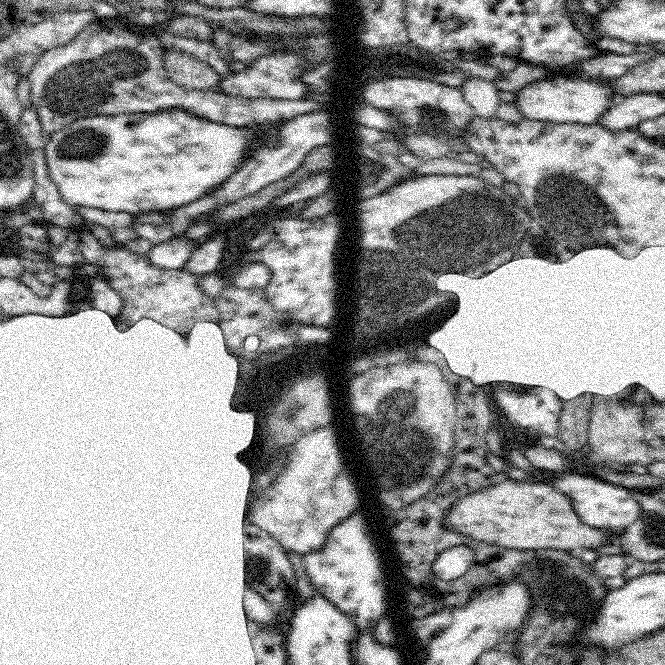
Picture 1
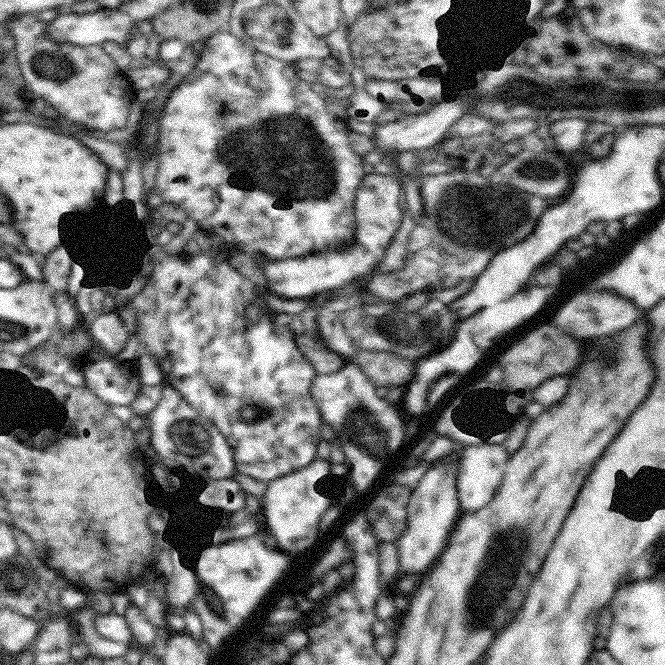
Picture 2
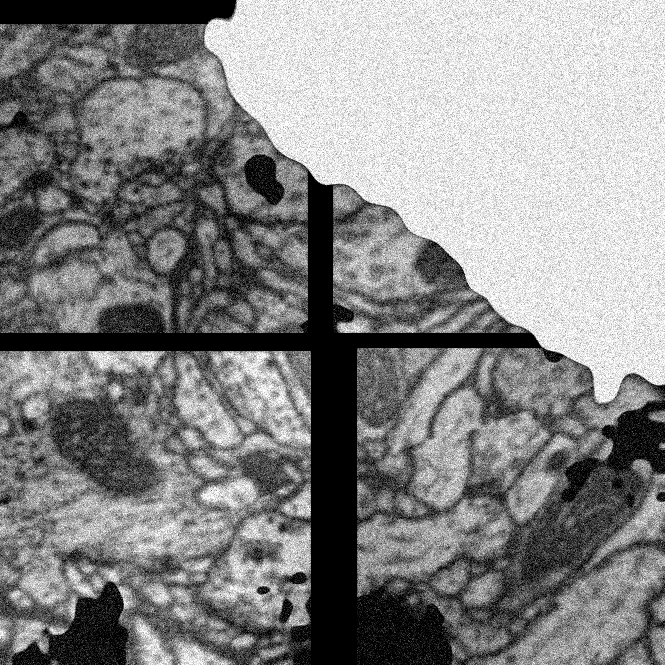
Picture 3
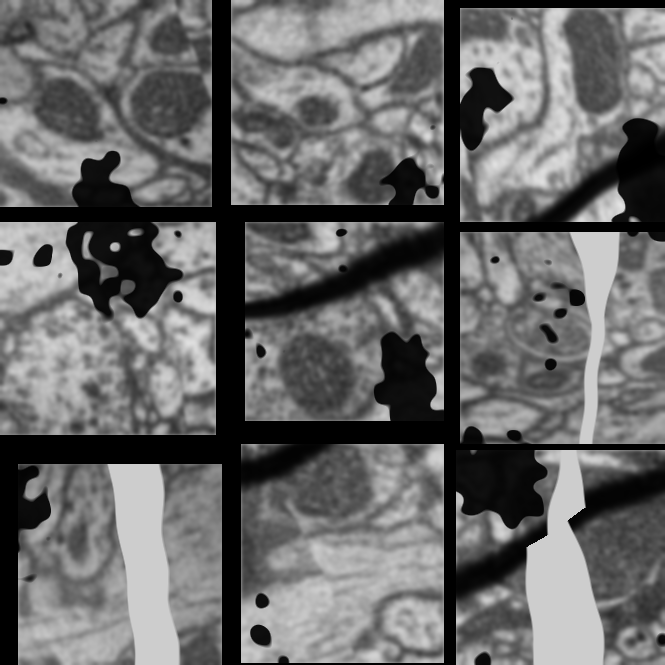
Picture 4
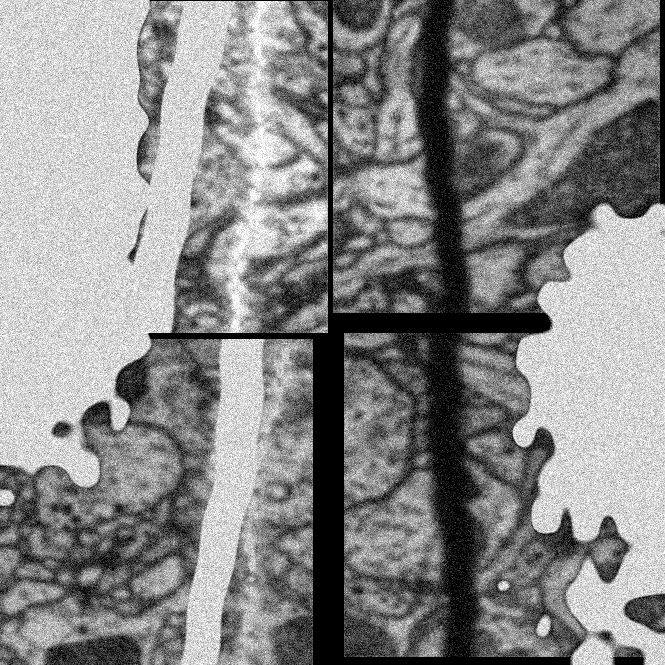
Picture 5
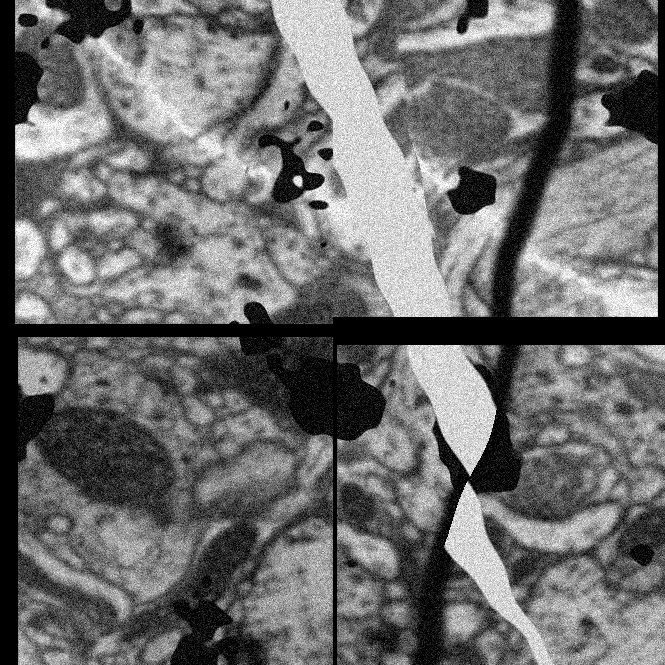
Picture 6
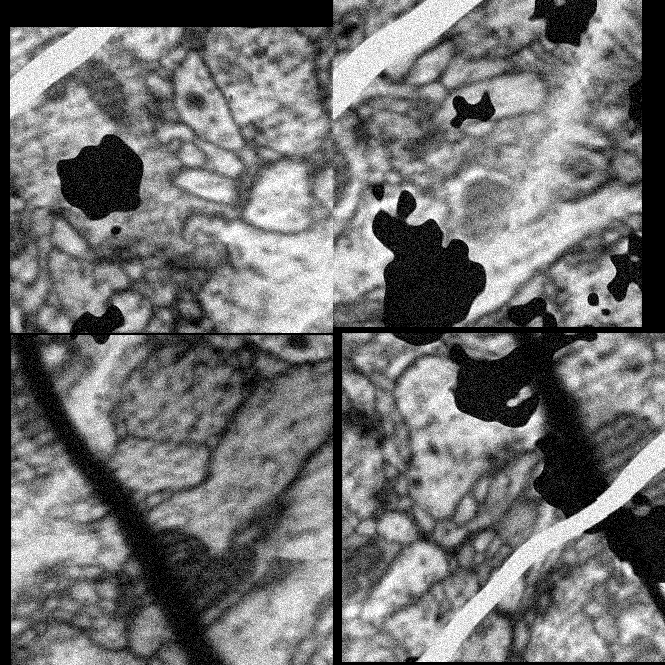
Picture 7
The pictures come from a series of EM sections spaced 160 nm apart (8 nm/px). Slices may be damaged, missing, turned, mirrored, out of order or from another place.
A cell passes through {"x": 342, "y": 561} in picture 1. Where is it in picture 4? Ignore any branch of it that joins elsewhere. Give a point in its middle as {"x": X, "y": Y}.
{"x": 211, "y": 240}

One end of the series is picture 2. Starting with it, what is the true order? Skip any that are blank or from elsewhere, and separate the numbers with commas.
2, 7, 3, 5, 1, 6, 4

